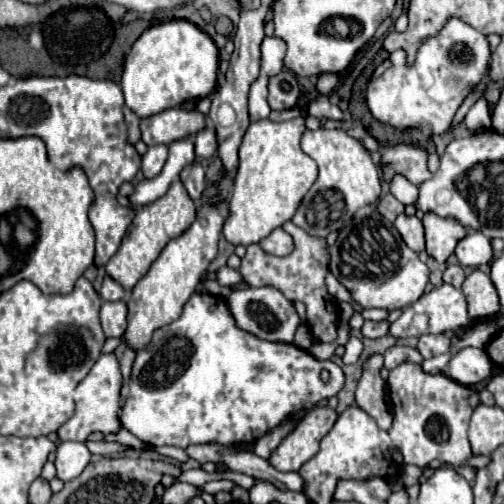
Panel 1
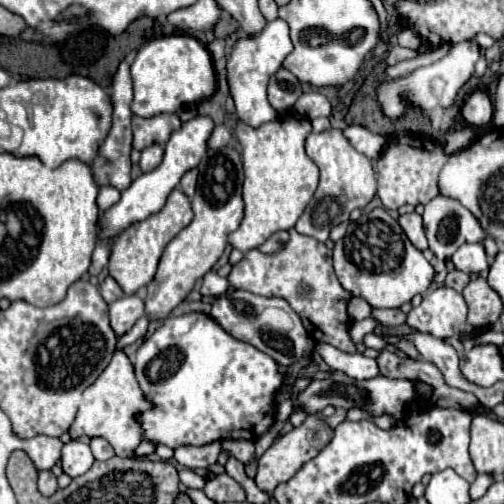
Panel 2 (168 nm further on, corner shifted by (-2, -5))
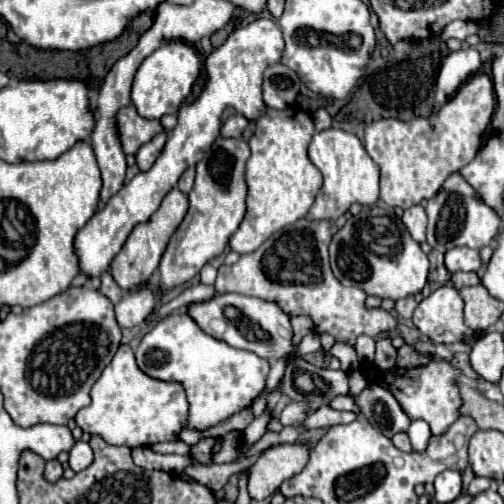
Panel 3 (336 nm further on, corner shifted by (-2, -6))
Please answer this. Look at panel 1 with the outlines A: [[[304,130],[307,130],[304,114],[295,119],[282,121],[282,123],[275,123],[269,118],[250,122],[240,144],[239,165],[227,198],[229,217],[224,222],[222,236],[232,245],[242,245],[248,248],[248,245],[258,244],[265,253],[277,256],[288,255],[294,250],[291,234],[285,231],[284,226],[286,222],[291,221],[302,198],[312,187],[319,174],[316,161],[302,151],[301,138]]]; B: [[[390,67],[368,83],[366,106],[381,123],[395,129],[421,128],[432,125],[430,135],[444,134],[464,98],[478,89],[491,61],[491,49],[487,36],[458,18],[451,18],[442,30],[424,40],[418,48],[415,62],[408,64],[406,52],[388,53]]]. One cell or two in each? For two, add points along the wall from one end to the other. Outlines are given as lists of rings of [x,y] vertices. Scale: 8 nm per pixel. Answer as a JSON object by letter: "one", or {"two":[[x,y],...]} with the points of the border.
{"A":{"two":[[283,227],[278,226],[274,228],[256,243]]},"B":"one"}

